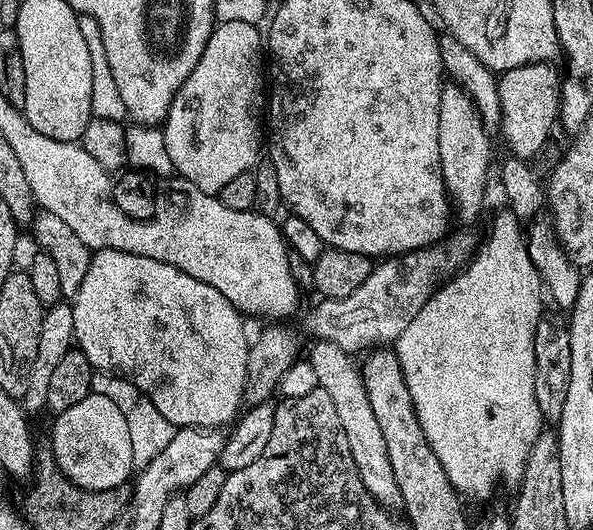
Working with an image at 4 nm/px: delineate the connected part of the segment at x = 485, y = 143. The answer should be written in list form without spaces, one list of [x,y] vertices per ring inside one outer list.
[[[448,82],[439,92],[439,124],[437,141],[441,157],[441,171],[447,186],[453,215],[461,224],[471,222],[483,211],[483,194],[487,191],[487,170],[491,167],[491,139],[483,118],[477,113],[475,103],[458,84]]]

